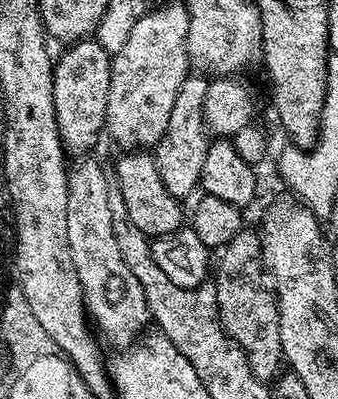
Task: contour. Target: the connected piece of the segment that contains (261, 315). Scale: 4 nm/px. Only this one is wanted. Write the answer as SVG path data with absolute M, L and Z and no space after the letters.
M242 228L220 251L220 258L213 268L213 283L216 288L216 304L219 308L221 327L233 342L239 344L247 356L248 366L255 377L269 382L283 364L282 337L279 336L279 316L276 295L266 286L261 264L260 235Z

